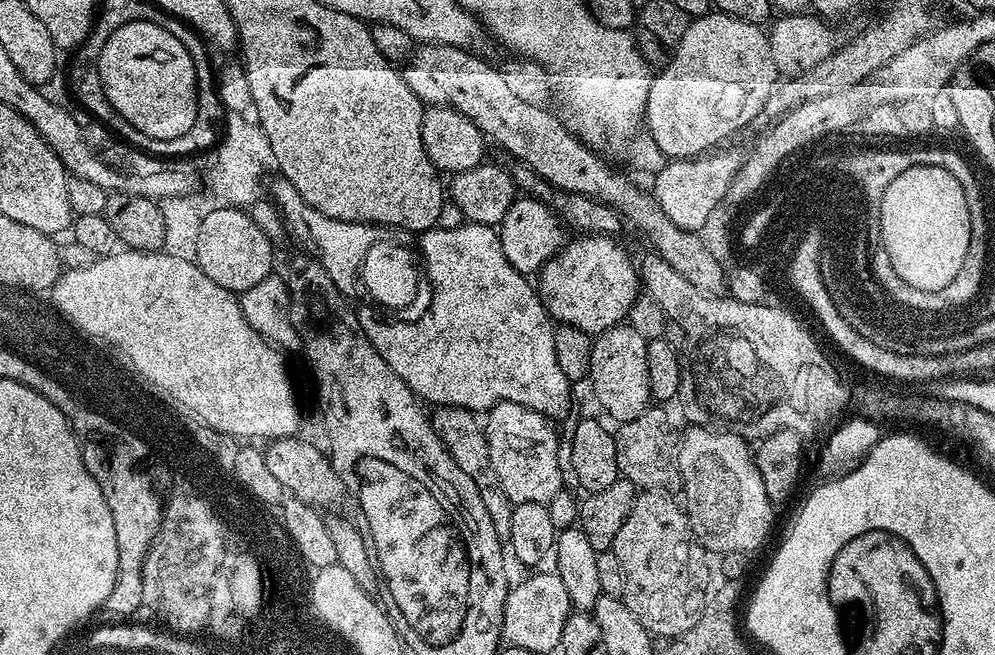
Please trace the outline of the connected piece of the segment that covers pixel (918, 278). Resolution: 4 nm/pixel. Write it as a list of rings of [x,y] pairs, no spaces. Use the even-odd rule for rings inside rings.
[[[914,166],[906,170],[906,174],[899,174],[896,184],[888,188],[888,200],[882,202],[882,231],[900,276],[912,280],[912,284],[920,284],[920,288],[940,288],[940,284],[948,284],[952,272],[956,272],[960,260],[964,260],[964,248],[968,248],[968,212],[964,212],[964,196],[960,196],[956,180],[948,176],[948,170],[938,166]]]

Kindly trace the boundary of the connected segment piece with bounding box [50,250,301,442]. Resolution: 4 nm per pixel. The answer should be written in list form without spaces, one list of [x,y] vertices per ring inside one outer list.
[[[117,250],[111,256],[93,259],[90,266],[61,271],[60,277],[56,279],[56,285],[50,289],[51,296],[53,300],[51,303],[54,305],[55,311],[69,325],[75,326],[81,333],[84,331],[88,336],[97,336],[100,342],[105,342],[107,338],[111,337],[112,340],[116,340],[117,344],[123,344],[139,368],[143,369],[144,373],[147,373],[147,376],[151,377],[156,384],[168,389],[172,396],[184,398],[183,411],[197,416],[206,427],[213,428],[214,431],[221,432],[224,436],[253,436],[256,440],[264,440],[263,442],[295,436],[301,431],[299,429],[300,404],[296,401],[296,392],[292,389],[291,382],[288,381],[287,370],[284,369],[285,353],[256,333],[254,326],[250,326],[250,322],[242,314],[239,299],[222,286],[218,286],[218,282],[210,282],[210,278],[206,278],[206,274],[202,274],[202,270],[195,262],[186,258],[174,258],[163,250],[159,252]]]

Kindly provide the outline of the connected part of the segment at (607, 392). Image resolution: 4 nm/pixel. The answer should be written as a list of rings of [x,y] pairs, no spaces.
[[[621,322],[608,332],[601,332],[592,341],[588,380],[592,392],[604,412],[615,422],[638,418],[650,407],[650,374],[646,374],[646,350],[648,341],[627,322]]]

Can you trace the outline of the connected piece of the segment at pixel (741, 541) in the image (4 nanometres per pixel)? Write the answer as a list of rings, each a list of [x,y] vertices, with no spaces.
[[[692,426],[687,429],[689,432],[679,437],[678,447],[676,450],[676,469],[680,471],[680,488],[684,492],[683,507],[688,513],[688,525],[692,528],[692,533],[696,535],[696,539],[704,545],[705,549],[711,550],[716,554],[723,554],[730,551],[742,551],[749,554],[755,553],[755,548],[760,548],[764,544],[764,539],[768,536],[768,531],[772,528],[772,512],[774,505],[770,502],[770,498],[766,498],[766,486],[762,486],[762,474],[758,474],[758,466],[756,465],[756,457],[753,449],[750,447],[749,441],[744,437],[734,434],[727,430],[713,430],[711,428],[702,428]]]

